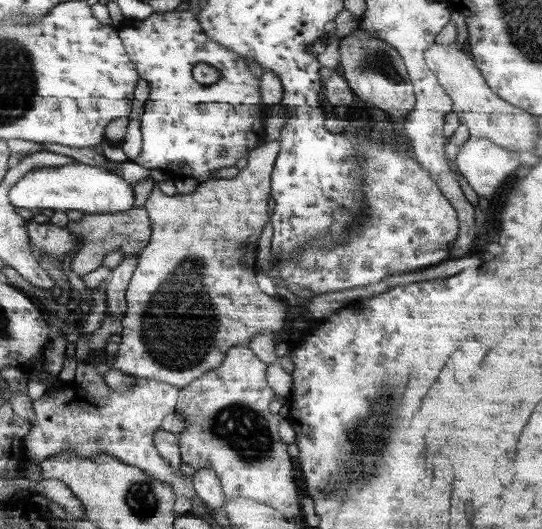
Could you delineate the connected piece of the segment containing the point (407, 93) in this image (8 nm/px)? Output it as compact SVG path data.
M358 27L354 33L342 39L340 43L342 53L342 75L352 85L356 97L370 107L378 107L382 111L414 111L418 103L416 87L412 83L408 65L400 51L388 45L384 39L370 35L366 29Z

